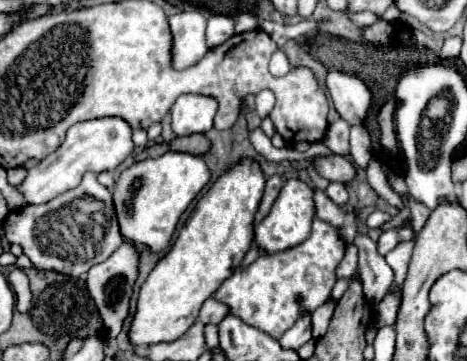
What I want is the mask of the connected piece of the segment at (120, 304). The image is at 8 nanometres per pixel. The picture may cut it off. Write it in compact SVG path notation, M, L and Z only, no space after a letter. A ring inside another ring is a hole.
M122 243L106 261L94 265L90 271L88 271L88 277L86 277L86 287L88 287L88 293L92 295L96 307L98 307L98 313L104 321L104 327L106 327L106 333L110 337L116 337L122 329L122 323L124 319L128 317L128 301L130 301L130 295L132 295L132 285L136 281L136 275L138 275L138 251L132 243Z

